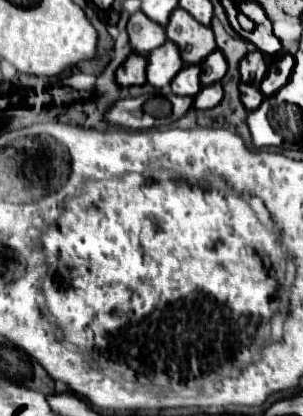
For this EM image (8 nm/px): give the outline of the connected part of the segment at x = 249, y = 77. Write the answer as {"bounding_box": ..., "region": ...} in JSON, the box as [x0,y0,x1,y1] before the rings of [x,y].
{"bounding_box":[241,51,267,85],"region":[[[253,51],[253,53],[247,53],[241,61],[241,81],[243,83],[251,83],[251,85],[259,85],[261,79],[265,77],[267,73],[267,63],[265,63],[265,55],[259,53],[259,51]]]}

